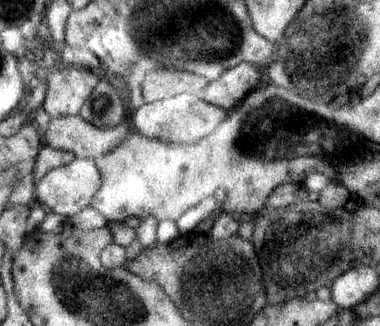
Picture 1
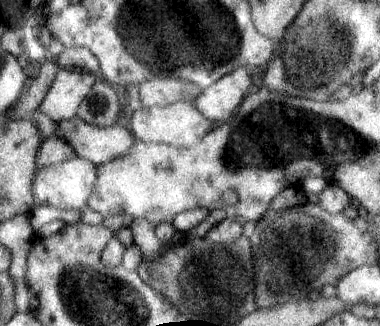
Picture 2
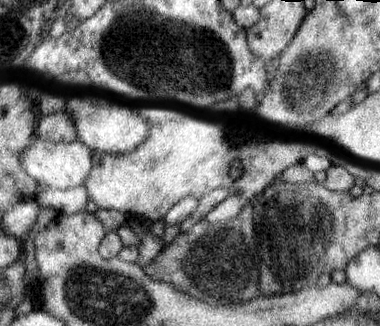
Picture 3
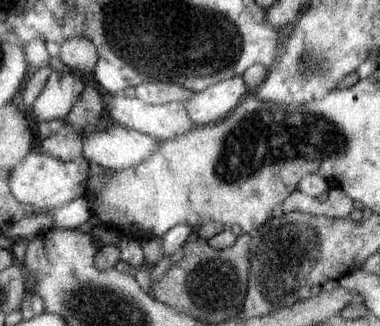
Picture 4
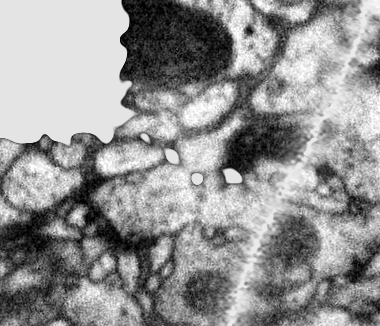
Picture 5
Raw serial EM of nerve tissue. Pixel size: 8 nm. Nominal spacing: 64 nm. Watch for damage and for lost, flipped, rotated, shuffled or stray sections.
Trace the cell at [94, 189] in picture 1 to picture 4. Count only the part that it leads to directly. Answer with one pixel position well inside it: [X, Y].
[40, 180]

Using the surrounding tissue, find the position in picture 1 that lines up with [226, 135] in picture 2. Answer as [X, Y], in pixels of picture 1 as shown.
[229, 124]

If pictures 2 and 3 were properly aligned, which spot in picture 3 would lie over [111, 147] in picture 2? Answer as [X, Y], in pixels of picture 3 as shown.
[114, 132]

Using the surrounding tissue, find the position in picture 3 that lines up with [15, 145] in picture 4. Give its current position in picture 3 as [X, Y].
[13, 125]

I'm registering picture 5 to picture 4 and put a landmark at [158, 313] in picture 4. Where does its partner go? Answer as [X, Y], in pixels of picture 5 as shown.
[154, 321]

